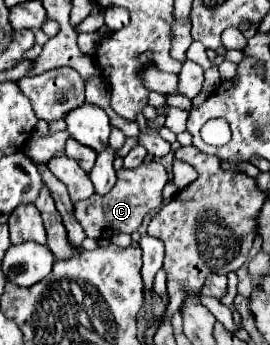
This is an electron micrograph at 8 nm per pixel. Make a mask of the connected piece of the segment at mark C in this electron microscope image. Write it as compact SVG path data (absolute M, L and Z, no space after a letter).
M151 160L147 164L141 164L133 170L121 168L117 170L117 182L113 186L113 190L105 196L97 196L93 194L87 200L81 200L75 204L75 216L79 220L79 224L83 226L83 230L87 232L87 236L91 238L111 238L117 236L121 232L133 234L137 232L137 228L141 226L145 214L153 208L159 208L163 202L163 188L167 184L167 172L163 168L163 164Z

